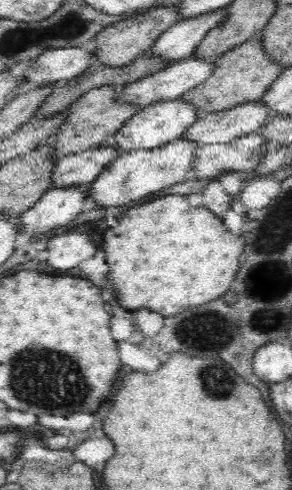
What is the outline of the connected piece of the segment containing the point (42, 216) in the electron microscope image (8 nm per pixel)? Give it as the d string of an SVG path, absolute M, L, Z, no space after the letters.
M52 187L40 197L40 200L32 208L28 208L19 217L18 225L20 225L20 232L28 234L34 239L39 239L46 236L48 232L52 232L56 226L66 226L68 222L78 218L87 197L88 190L82 191L80 187Z

